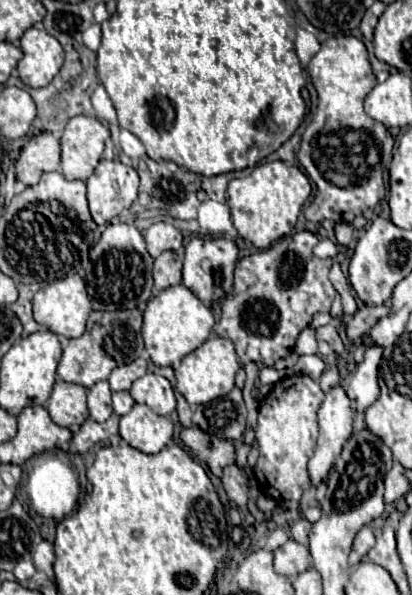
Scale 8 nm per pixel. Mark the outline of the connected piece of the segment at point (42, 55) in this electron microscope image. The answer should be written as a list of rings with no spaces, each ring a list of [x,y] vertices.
[[[35,27],[27,29],[21,37],[21,51],[23,59],[17,63],[17,73],[29,87],[49,85],[65,61],[61,43],[47,31]]]

